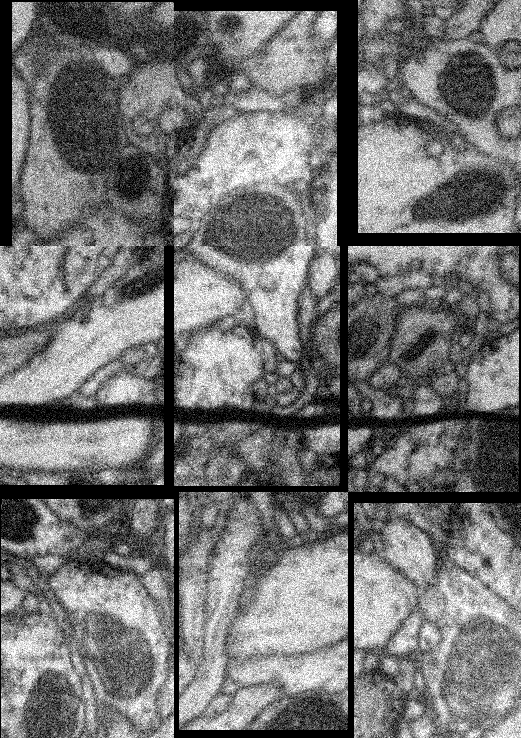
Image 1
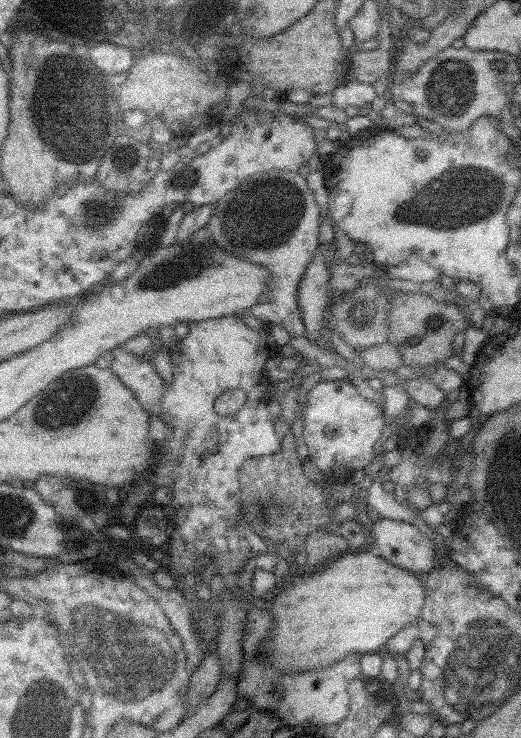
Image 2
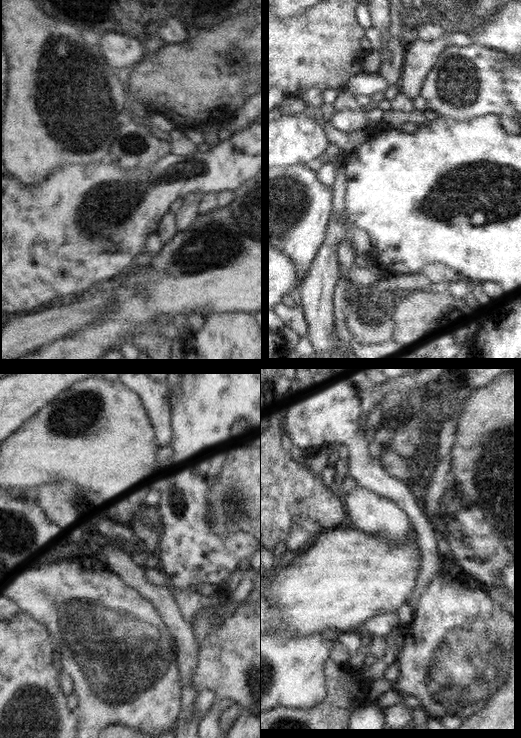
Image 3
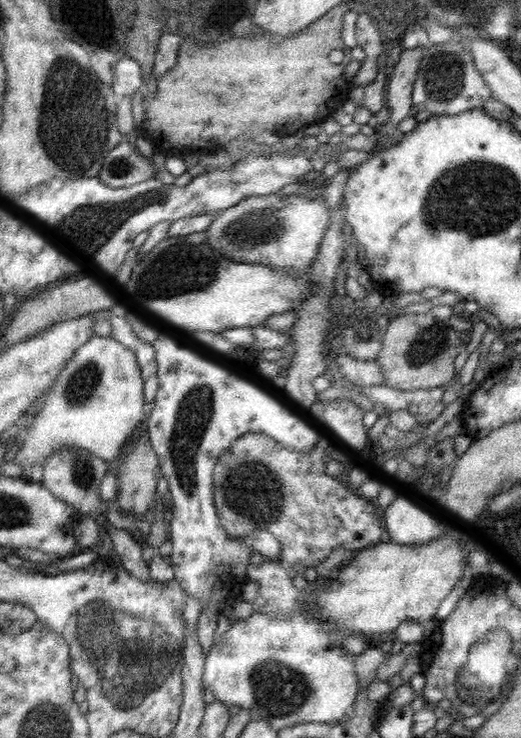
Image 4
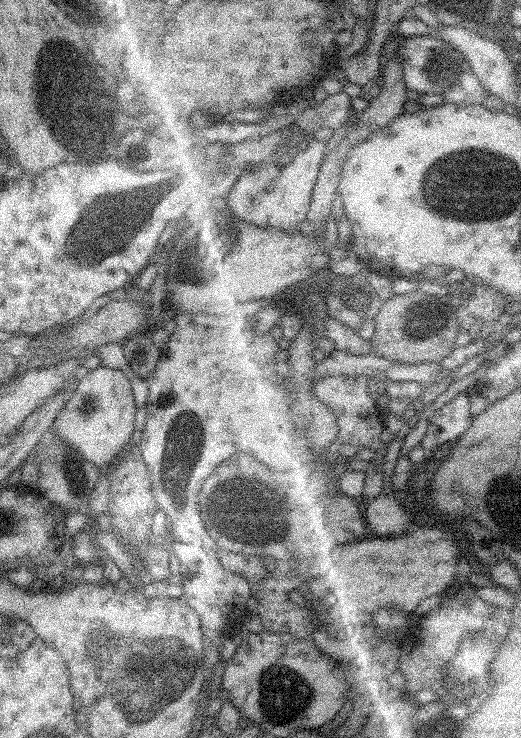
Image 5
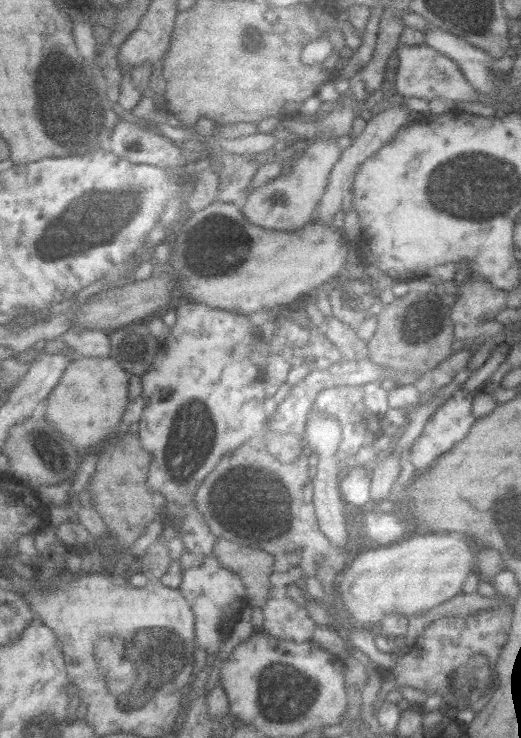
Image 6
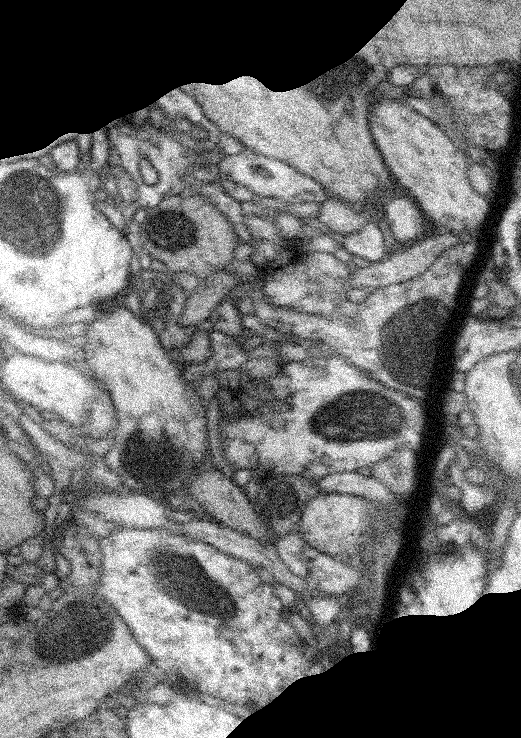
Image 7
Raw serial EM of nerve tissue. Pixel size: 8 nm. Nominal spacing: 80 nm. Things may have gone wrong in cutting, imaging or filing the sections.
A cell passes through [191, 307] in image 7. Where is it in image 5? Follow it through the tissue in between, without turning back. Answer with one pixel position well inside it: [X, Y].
[348, 340]

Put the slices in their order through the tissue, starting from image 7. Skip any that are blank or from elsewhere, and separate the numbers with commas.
7, 6, 5, 4, 3, 2, 1

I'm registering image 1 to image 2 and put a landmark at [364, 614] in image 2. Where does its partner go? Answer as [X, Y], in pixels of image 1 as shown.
[366, 607]

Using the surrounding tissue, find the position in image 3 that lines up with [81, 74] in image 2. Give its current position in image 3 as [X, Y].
[84, 62]

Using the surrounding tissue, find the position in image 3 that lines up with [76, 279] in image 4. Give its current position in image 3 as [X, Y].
[66, 304]

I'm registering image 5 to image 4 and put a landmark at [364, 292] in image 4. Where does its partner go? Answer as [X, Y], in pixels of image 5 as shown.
[351, 269]

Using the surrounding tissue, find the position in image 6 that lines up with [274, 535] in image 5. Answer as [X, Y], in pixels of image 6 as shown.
[274, 528]

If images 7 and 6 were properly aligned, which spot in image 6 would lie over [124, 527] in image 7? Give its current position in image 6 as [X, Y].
[159, 192]

